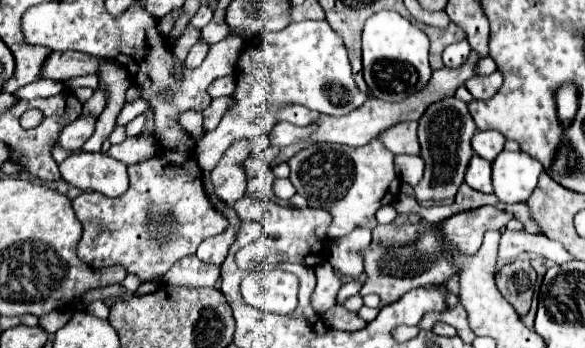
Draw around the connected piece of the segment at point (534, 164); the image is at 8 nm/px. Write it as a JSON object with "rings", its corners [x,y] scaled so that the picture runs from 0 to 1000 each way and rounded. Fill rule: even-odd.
{"rings":[[[856,434],[839,474],[843,543],[860,583],[901,578],[904,555],[918,537],[918,509],[928,491],[928,474],[894,434]]]}

